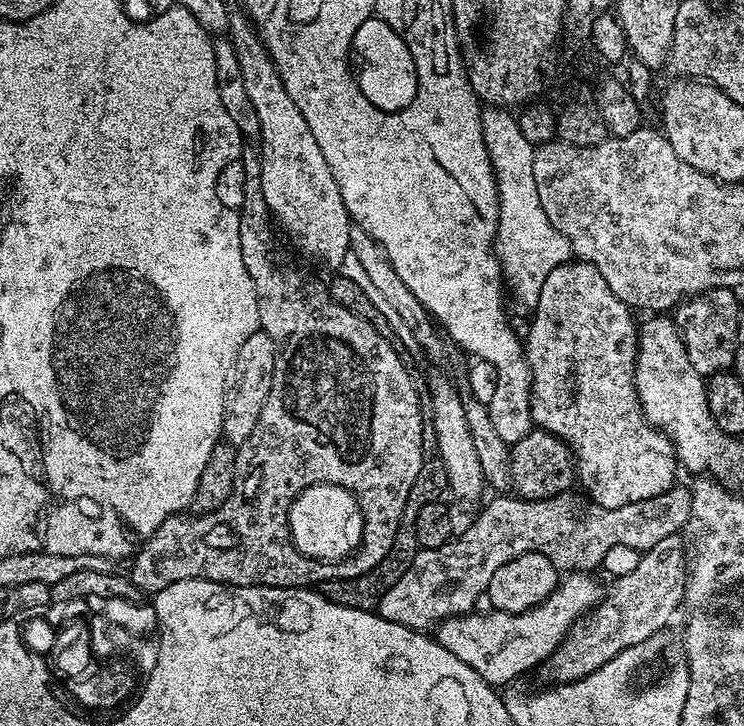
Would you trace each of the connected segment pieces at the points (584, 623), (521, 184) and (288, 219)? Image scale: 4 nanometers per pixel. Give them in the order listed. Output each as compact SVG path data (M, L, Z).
M672 534L652 548L643 551L639 558L638 568L630 574L615 577L610 582L612 584L609 588L607 585L602 601L592 608L583 619L576 621L574 627L568 632L568 636L552 652L546 664L546 668L549 668L553 676L551 679L555 683L577 681L578 678L584 678L594 670L600 669L622 650L651 641L652 636L658 630L669 624L676 610L681 609L685 594L686 574L687 549L681 535Z
M491 106L483 109L482 134L486 142L486 150L490 154L492 170L496 174L496 185L498 186L498 226L496 227L496 257L500 260L502 269L502 280L507 291L528 310L535 309L538 302L538 294L542 294L542 282L550 275L550 270L569 263L573 259L572 247L568 239L556 229L546 218L546 210L542 210L542 202L538 198L538 186L534 182L534 158L536 148L522 134L519 119L511 111Z
M229 11L226 36L234 46L234 54L238 54L246 94L250 94L254 114L258 114L260 119L260 177L269 213L297 249L300 247L310 259L332 270L339 269L349 252L350 217L342 202L338 182L334 174L330 174L330 166L326 166L326 158L322 158L322 150L318 142L314 142L314 134L310 134L310 126L306 126L302 110L298 110L298 106L294 106L294 98L286 94L276 63L272 61L272 55L266 50L247 12Z

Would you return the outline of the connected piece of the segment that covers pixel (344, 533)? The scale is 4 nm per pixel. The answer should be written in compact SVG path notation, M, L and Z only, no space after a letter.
M315 484L292 500L288 528L296 548L304 556L317 562L335 563L357 551L363 543L364 515L355 493L337 484Z

